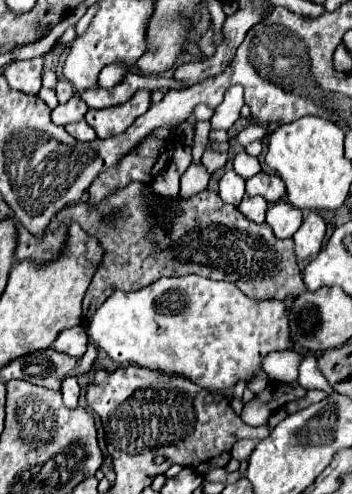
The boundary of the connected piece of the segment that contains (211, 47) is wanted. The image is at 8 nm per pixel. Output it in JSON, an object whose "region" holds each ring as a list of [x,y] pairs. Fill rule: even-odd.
{"region":[[[210,24],[210,27],[206,34],[202,37],[198,44],[199,49],[203,52],[206,57],[212,56],[215,51],[215,44],[213,43],[213,25]]]}

